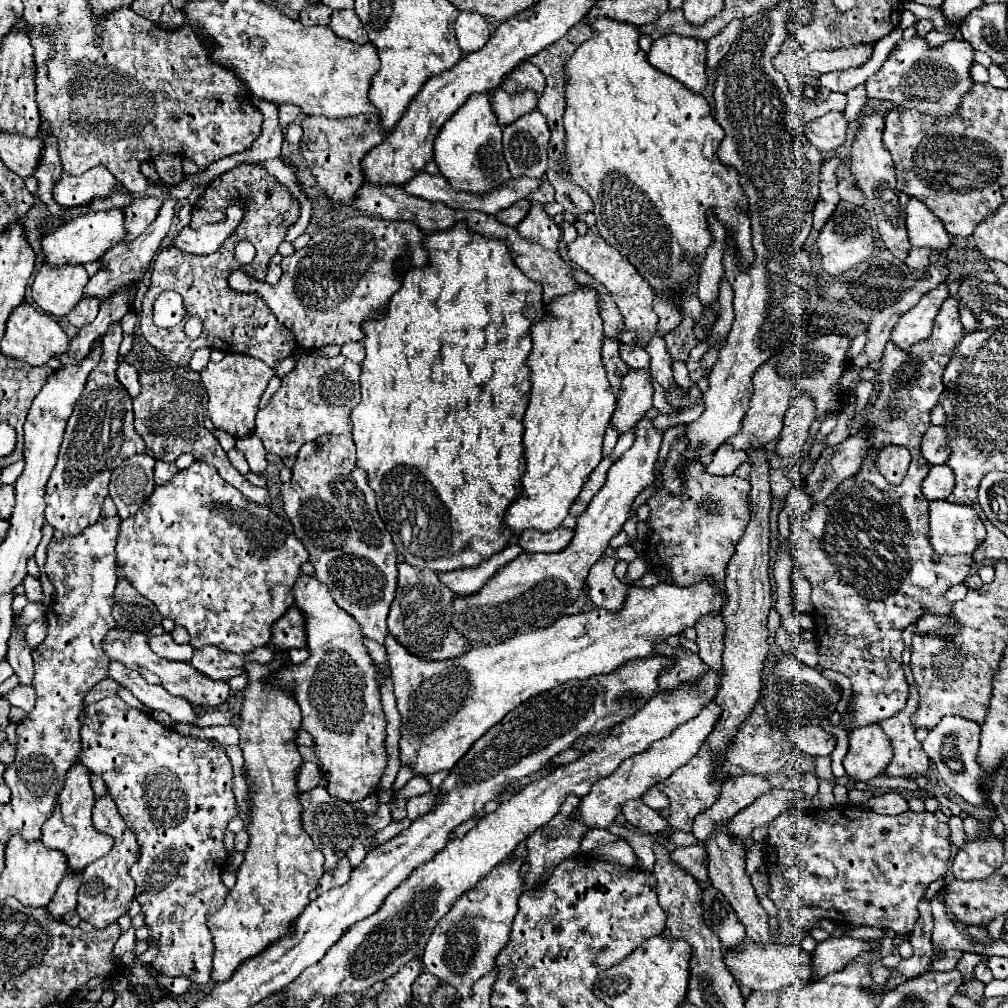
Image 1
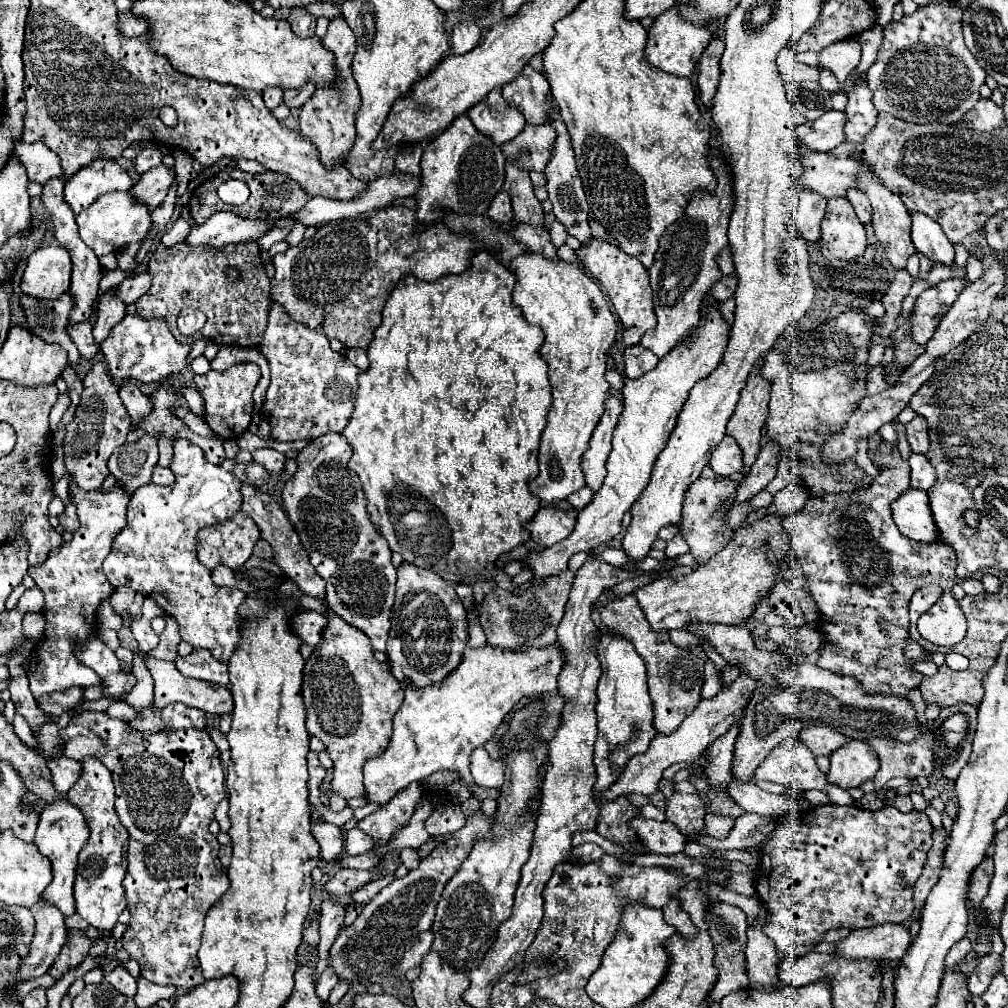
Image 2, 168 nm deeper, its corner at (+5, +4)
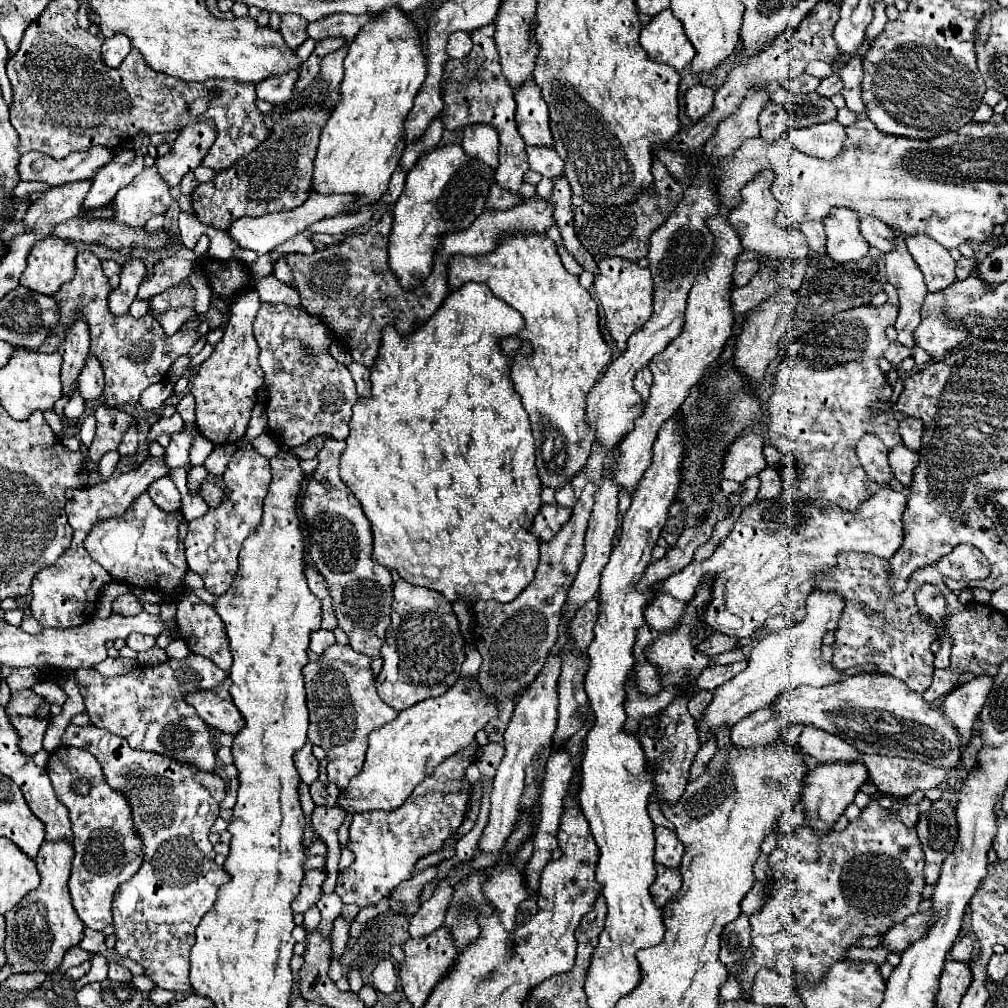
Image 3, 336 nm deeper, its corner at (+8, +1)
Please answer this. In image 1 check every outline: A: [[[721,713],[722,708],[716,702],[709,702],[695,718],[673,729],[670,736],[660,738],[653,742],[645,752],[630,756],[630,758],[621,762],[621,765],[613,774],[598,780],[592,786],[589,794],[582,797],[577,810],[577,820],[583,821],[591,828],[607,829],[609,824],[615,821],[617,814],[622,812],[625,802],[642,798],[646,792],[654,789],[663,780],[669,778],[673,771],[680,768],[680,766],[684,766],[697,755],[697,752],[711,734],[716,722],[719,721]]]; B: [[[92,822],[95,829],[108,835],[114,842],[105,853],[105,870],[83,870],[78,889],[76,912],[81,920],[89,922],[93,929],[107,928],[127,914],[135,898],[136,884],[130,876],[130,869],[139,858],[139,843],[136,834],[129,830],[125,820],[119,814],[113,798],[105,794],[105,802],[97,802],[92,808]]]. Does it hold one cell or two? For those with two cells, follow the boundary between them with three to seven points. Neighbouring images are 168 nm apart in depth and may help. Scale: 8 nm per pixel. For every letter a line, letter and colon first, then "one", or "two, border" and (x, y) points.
A: one
B: one

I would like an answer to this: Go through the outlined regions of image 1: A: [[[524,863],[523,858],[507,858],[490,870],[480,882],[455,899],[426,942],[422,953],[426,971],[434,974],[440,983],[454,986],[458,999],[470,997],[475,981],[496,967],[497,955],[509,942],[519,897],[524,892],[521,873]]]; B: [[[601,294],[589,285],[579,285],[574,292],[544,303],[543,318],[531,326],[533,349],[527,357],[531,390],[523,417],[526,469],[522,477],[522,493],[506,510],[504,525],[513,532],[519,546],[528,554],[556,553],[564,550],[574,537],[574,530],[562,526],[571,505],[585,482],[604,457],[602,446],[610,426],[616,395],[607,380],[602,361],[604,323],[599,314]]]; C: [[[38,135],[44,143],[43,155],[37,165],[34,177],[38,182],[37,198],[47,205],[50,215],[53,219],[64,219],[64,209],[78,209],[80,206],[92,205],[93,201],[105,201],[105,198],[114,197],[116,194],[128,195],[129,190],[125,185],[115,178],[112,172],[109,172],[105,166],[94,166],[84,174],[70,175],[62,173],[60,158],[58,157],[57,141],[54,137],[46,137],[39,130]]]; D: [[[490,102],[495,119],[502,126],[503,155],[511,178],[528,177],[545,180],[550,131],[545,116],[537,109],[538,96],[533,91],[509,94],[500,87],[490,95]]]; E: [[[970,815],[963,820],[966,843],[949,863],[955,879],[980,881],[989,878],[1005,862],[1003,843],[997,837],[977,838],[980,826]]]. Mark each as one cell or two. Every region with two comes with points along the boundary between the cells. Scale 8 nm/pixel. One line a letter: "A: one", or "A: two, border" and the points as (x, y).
A: one
B: two, border (561, 526), (548, 531), (541, 531), (532, 527), (526, 528), (517, 538)
C: two, border (62, 173), (54, 183), (53, 196), (64, 208)
D: two, border (536, 109), (534, 108), (502, 127)
E: one

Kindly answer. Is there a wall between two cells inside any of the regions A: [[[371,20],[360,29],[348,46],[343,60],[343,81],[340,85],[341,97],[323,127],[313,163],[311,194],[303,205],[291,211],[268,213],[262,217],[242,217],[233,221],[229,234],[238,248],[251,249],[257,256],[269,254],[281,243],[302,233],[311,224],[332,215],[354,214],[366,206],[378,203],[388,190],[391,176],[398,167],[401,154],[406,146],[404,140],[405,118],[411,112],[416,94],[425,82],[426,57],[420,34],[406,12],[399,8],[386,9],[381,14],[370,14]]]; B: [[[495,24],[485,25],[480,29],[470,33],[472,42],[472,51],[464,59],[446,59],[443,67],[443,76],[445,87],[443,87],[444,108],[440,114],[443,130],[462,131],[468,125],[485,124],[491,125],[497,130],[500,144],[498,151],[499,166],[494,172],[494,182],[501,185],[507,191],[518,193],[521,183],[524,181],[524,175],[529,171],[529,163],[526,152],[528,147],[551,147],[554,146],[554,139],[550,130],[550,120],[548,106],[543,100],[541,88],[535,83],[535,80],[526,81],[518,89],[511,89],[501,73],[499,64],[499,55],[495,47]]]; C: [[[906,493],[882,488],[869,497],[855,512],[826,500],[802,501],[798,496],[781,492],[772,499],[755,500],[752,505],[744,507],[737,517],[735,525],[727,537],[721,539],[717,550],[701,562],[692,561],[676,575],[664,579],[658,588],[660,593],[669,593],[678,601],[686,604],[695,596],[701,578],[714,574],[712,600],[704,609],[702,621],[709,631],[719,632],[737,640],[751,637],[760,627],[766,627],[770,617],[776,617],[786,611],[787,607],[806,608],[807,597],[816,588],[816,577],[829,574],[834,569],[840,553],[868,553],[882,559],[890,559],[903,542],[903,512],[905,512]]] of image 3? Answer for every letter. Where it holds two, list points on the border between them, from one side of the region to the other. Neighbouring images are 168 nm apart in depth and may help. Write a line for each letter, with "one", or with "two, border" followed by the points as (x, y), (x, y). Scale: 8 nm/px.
A: two, border (311, 193), (313, 191), (320, 194), (349, 193), (353, 197), (353, 203), (344, 212)
B: two, border (514, 89), (514, 119), (525, 146)
C: one

